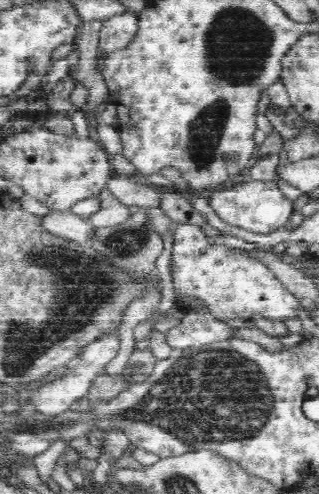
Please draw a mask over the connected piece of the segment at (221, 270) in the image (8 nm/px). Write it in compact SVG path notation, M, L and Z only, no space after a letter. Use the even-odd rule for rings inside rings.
M183 223L176 224L173 237L170 272L174 293L178 298L176 303L179 303L182 310L189 311L189 303L181 302L181 298L186 298L202 302L202 306L206 306L218 320L221 318L250 320L255 314L282 323L291 318L298 318L300 298L288 291L269 267L247 255L243 249L211 245L209 237L200 226Z

